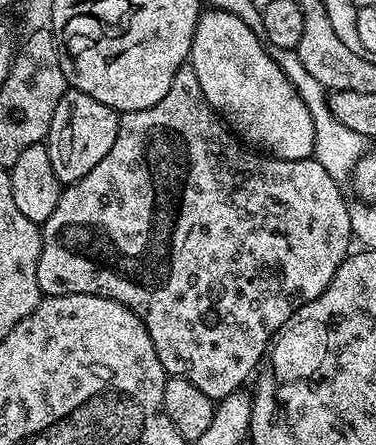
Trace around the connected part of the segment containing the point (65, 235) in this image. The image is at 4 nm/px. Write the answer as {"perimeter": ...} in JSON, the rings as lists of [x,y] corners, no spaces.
{"perimeter":[[[187,63],[180,67],[180,71],[176,71],[176,79],[172,79],[172,87],[168,87],[168,95],[164,95],[160,103],[144,111],[132,111],[119,116],[116,143],[112,143],[112,151],[108,151],[108,155],[104,155],[104,159],[100,159],[100,163],[96,163],[96,167],[84,175],[84,179],[63,188],[58,196],[56,211],[52,211],[48,220],[40,225],[42,250],[36,267],[38,285],[47,297],[63,297],[68,291],[85,291],[128,307],[142,320],[148,335],[152,335],[152,347],[156,347],[156,355],[167,374],[188,379],[217,403],[245,386],[242,384],[249,379],[250,372],[261,361],[263,364],[278,330],[288,323],[296,310],[312,303],[316,295],[326,290],[328,283],[332,283],[332,275],[336,275],[340,263],[351,252],[350,205],[342,189],[343,186],[334,181],[332,175],[328,175],[328,171],[324,171],[324,167],[320,167],[313,156],[285,161],[263,155],[243,144],[218,116],[208,99],[204,99],[196,71]]]}

